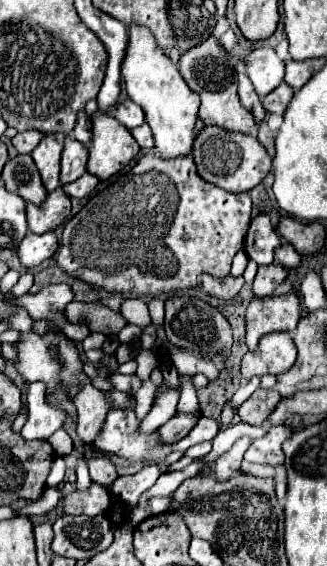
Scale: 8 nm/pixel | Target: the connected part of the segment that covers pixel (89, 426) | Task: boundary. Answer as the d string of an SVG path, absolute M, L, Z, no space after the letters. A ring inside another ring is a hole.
M86 386L86 390L82 390L82 394L78 394L78 398L74 398L72 402L77 411L76 432L86 444L93 442L100 432L102 418L106 416L106 410L110 410L110 406L136 406L136 400L130 394L116 390L114 394L110 394L110 398L106 398L106 394L98 394L94 386Z

